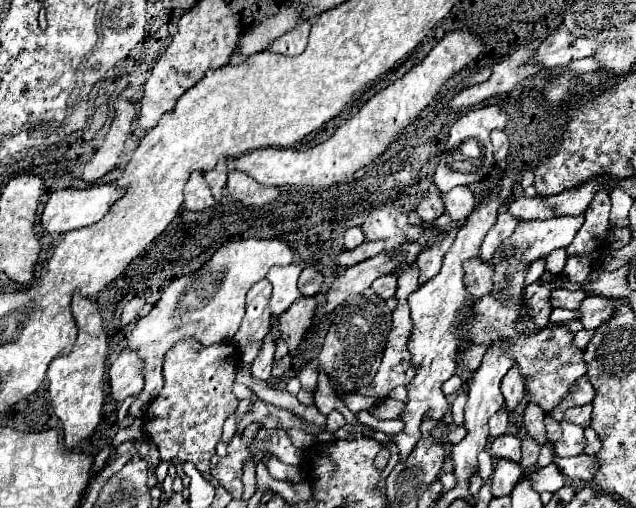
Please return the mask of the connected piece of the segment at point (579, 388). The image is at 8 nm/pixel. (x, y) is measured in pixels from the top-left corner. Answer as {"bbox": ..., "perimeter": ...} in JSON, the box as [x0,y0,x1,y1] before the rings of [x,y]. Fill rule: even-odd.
{"bbox":[550,375,596,421],"perimeter":[[[582,375],[582,377],[580,377],[580,379],[570,387],[570,391],[568,391],[568,395],[562,399],[562,403],[560,403],[560,405],[558,405],[550,415],[552,415],[556,421],[562,421],[566,409],[586,405],[586,403],[590,403],[590,401],[594,399],[594,395],[596,395],[594,385],[590,385],[588,377]]]}

